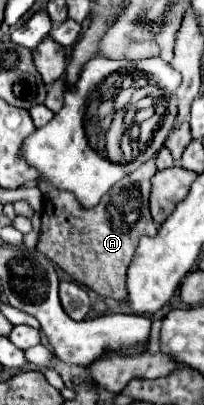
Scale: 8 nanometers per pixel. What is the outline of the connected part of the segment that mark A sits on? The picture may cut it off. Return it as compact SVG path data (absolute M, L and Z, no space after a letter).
M148 160L138 170L122 178L114 188L102 196L94 208L82 208L74 194L54 188L50 182L40 182L38 188L44 196L42 206L42 232L38 252L48 256L78 284L88 286L102 298L126 300L126 270L134 258L134 250L142 236L156 236L158 224L148 210L150 180L154 176L154 160Z

